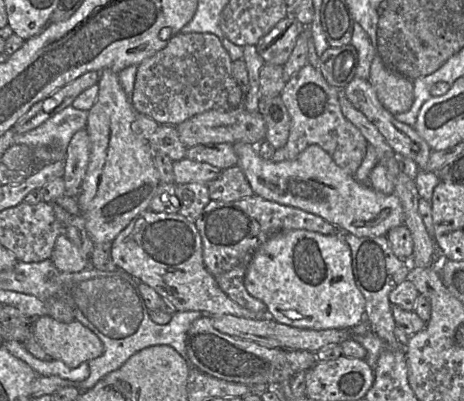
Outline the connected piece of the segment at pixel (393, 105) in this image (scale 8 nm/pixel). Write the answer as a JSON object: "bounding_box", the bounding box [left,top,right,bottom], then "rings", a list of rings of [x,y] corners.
{"bounding_box":[369,54,413,116],"rings":[[[377,54],[370,66],[369,82],[380,103],[393,116],[408,111],[412,106],[413,81],[386,69]]]}

